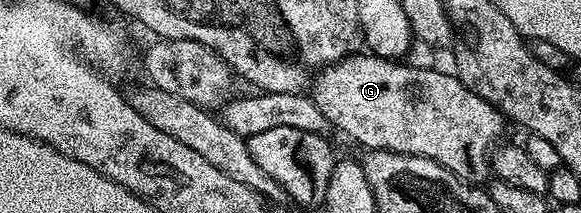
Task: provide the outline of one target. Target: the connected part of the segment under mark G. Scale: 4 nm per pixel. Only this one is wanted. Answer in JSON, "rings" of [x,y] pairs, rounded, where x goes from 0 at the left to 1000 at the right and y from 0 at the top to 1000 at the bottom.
{"rings":[[[618,244],[604,254],[601,272],[587,272],[587,282],[577,291],[575,305],[563,310],[546,333],[544,362],[537,390],[537,455],[544,502],[558,535],[566,587],[573,596],[575,610],[578,601],[585,624],[597,629],[606,662],[618,667],[623,695],[630,704],[666,704],[668,714],[701,723],[702,732],[730,732],[731,742],[740,742],[750,770],[771,789],[771,808],[778,808],[787,836],[795,840],[799,854],[811,864],[835,859],[847,817],[843,779],[847,690],[862,653],[857,643],[864,629],[864,573],[867,577],[867,545],[864,531],[847,488],[840,488],[840,469],[819,451],[819,432],[807,423],[780,343],[766,347],[761,329],[725,329],[719,310],[692,305],[699,300],[685,282],[652,272],[651,258],[642,244]]]}

